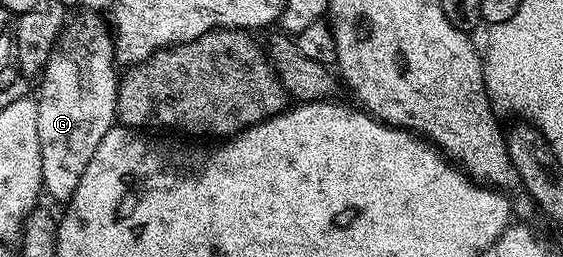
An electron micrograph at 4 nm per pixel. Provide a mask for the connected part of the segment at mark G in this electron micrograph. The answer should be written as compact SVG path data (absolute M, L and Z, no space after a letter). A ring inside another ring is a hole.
M79 27L71 39L66 39L51 52L51 60L41 72L43 84L37 94L41 187L46 194L48 191L53 198L63 201L75 194L77 181L81 181L89 157L101 145L101 137L116 126L115 102L119 96L112 36L99 27Z

